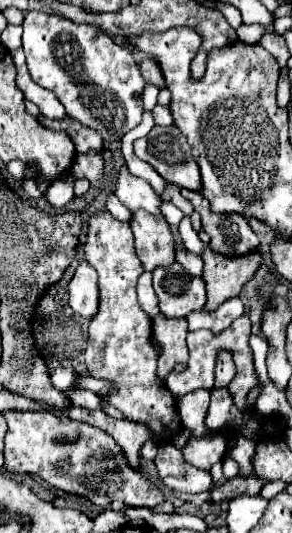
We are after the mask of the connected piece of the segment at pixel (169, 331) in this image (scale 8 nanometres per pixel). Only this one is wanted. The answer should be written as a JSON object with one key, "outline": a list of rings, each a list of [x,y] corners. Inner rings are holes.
{"outline":[[[158,314],[154,320],[154,340],[160,346],[158,358],[158,376],[164,380],[176,364],[188,362],[188,348],[186,348],[186,334],[188,322],[184,318],[166,318]]]}

